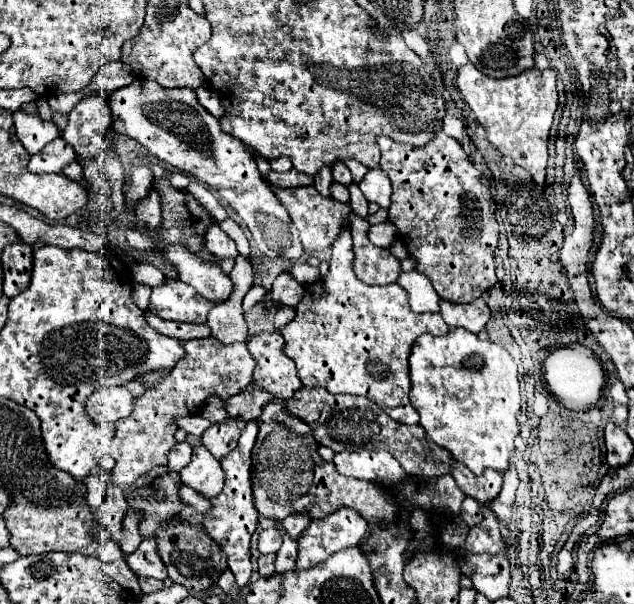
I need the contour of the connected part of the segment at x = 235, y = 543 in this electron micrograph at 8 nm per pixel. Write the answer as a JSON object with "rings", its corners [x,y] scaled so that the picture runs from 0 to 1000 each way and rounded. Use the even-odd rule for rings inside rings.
{"rings":[[[391,699],[388,709],[382,712],[382,722],[375,728],[372,745],[366,745],[360,755],[353,755],[347,762],[350,778],[356,781],[356,801],[353,801],[350,818],[334,825],[334,844],[328,851],[309,851],[309,844],[293,838],[287,848],[290,861],[312,868],[312,871],[322,871],[322,877],[347,901],[347,907],[360,921],[360,937],[369,947],[375,970],[391,970],[391,957],[397,947],[397,940],[394,940],[394,891],[397,891],[397,881],[404,877],[404,868],[407,868],[407,851],[404,851],[404,841],[397,838],[397,798],[394,798],[394,772],[397,772],[394,745],[404,732],[404,719],[407,719],[407,702]]]}

